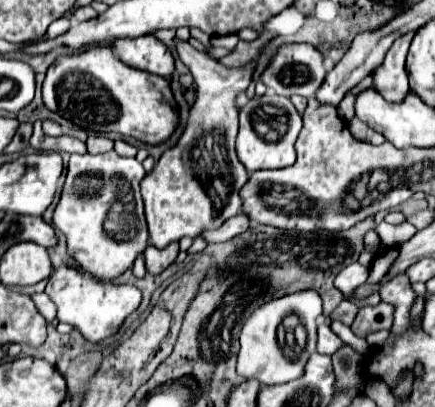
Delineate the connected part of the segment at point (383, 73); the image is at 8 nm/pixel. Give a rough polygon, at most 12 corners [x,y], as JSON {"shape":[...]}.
{"shape":[[414,31],[398,37],[372,87],[390,103],[412,93],[404,67]]}

